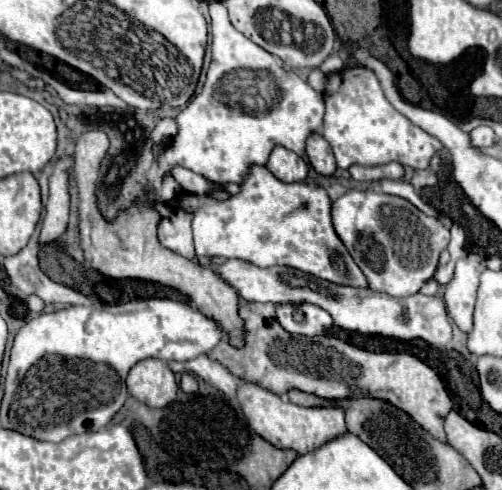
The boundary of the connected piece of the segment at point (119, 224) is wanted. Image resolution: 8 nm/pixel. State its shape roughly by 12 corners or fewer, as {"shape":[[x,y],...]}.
{"shape":[[102,130],[74,148],[80,246],[108,278],[170,286],[244,346],[238,294],[156,238],[144,204],[108,224],[96,210]]}

